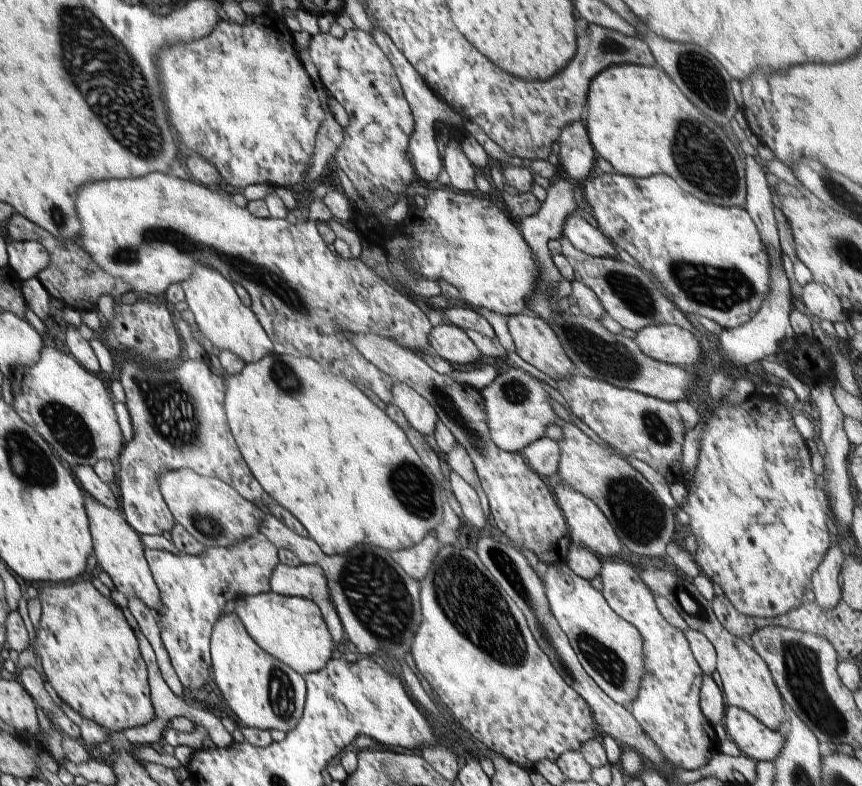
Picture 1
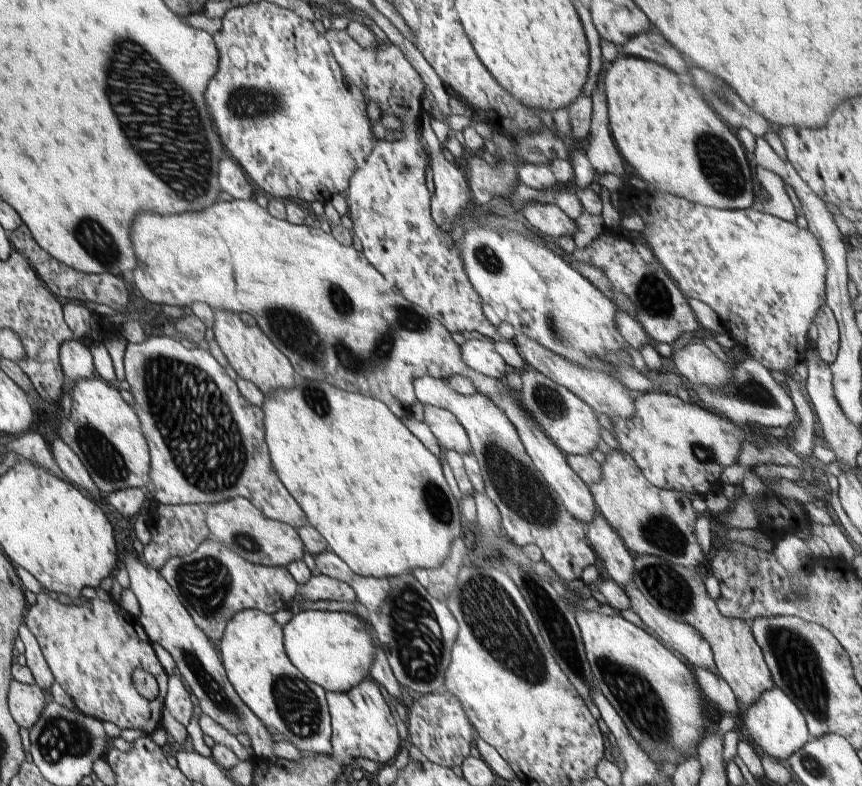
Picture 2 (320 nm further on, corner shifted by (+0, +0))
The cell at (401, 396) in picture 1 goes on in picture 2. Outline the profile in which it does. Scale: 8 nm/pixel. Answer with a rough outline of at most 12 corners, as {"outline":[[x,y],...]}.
{"outline":[[424,405],[423,422],[444,452],[471,453],[452,412]]}

